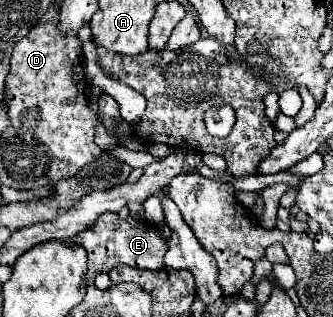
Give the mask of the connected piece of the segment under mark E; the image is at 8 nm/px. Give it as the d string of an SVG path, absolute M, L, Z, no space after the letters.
M104 212L104 216L100 216L100 220L92 228L74 236L70 244L84 246L88 252L88 274L86 274L88 284L94 284L96 274L110 272L120 264L142 270L160 270L164 268L164 252L168 250L166 242L160 238L158 230L152 224L148 224L146 220L136 220L132 216L122 220L114 212Z

